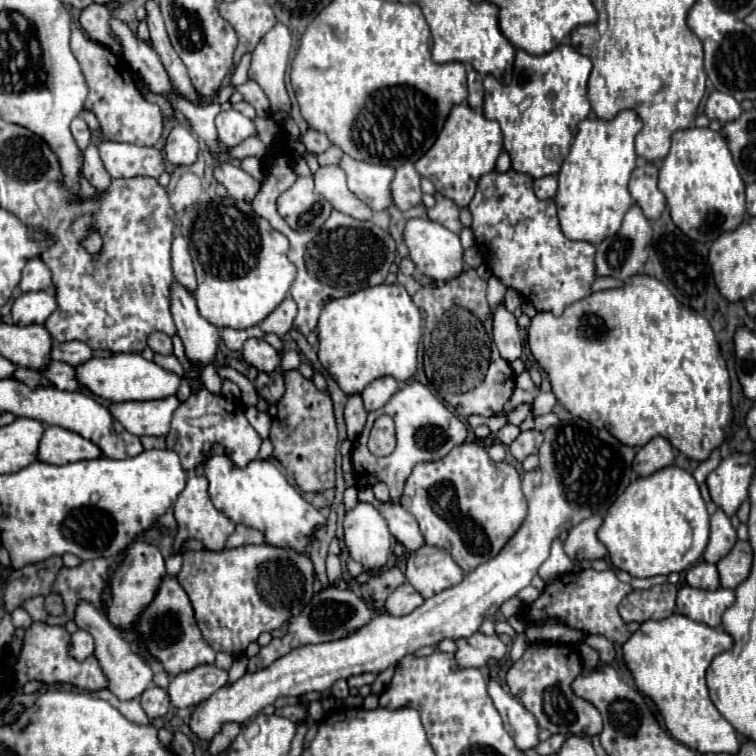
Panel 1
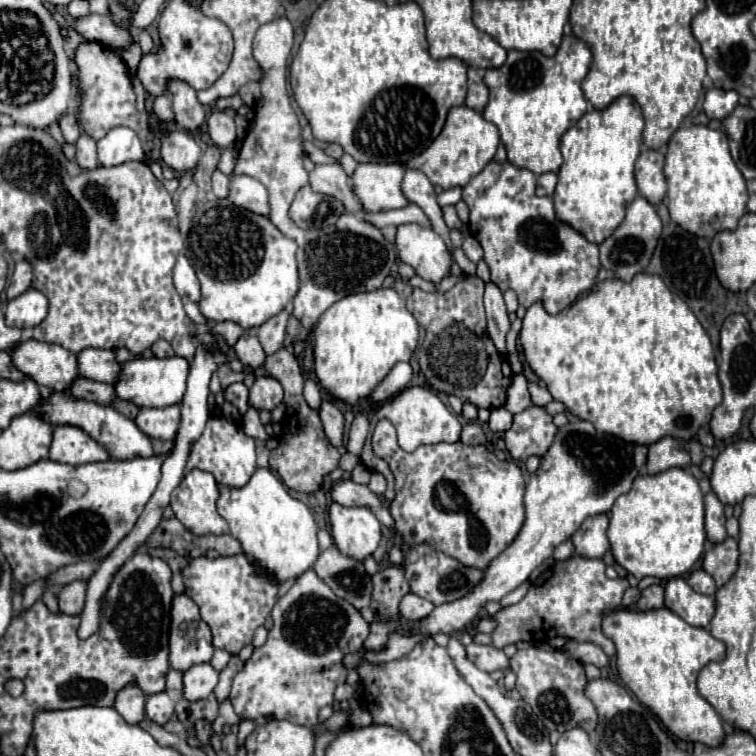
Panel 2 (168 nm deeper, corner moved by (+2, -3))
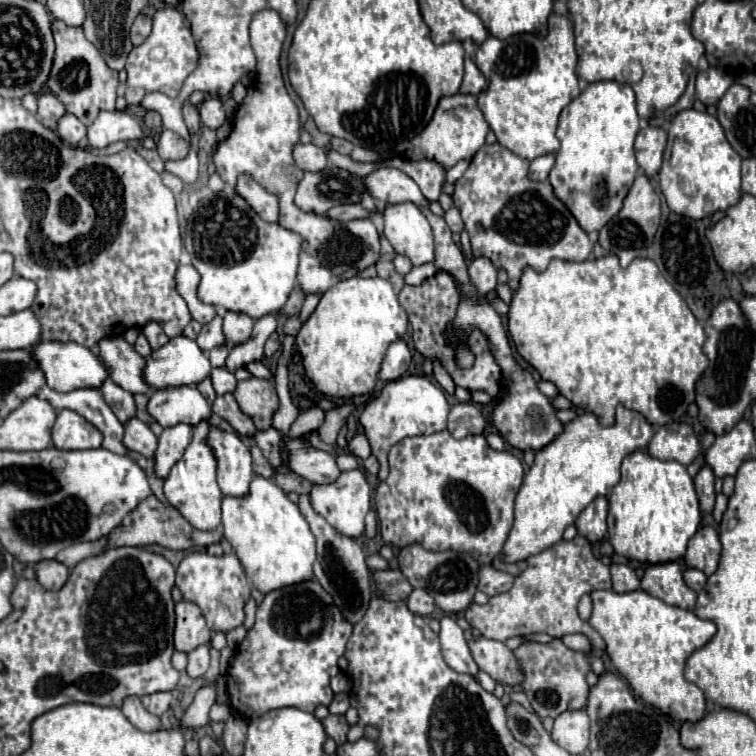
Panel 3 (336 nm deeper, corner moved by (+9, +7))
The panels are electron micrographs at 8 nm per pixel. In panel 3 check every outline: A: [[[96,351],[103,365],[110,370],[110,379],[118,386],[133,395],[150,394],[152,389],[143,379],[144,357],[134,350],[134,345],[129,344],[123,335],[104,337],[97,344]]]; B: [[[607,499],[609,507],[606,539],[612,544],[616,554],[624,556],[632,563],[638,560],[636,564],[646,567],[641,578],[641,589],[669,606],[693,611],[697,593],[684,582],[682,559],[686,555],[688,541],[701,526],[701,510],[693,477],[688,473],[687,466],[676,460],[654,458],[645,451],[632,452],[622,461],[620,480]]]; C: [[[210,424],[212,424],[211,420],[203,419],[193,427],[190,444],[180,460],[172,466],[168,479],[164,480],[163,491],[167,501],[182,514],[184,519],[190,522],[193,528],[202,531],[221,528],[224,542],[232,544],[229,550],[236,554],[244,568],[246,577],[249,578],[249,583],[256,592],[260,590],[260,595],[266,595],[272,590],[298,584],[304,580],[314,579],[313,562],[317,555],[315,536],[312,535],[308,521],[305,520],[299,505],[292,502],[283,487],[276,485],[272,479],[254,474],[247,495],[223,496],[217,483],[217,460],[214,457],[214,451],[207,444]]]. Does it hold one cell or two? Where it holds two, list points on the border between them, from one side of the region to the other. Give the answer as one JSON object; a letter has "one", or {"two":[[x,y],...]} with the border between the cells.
{"A":"one","B":{"two":[[681,562],[675,560],[647,564],[645,566]]},"C":{"two":[[223,496],[220,502],[221,527]]}}

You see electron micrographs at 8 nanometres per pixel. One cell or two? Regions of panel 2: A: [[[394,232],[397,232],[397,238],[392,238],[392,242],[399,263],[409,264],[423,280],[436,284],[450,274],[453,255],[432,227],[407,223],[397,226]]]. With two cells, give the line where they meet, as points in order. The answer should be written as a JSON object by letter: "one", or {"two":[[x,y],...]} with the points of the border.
{"A":"one"}

